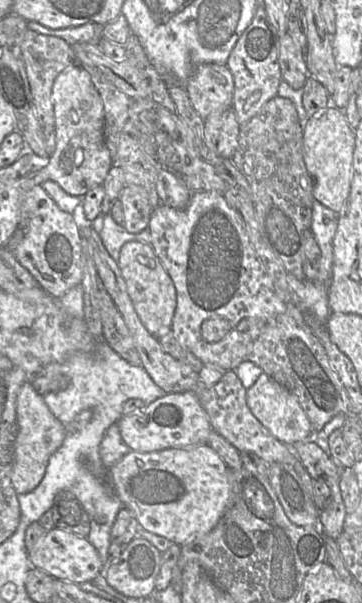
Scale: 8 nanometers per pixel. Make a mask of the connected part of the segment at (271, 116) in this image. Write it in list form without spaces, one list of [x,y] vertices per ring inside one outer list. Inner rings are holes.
[[[276,96],[261,108],[258,114],[239,126],[238,145],[232,163],[249,184],[258,230],[265,245],[282,261],[288,273],[300,280],[323,283],[328,290],[329,280],[319,280],[320,248],[312,231],[313,179],[303,157],[303,129],[294,103]]]

